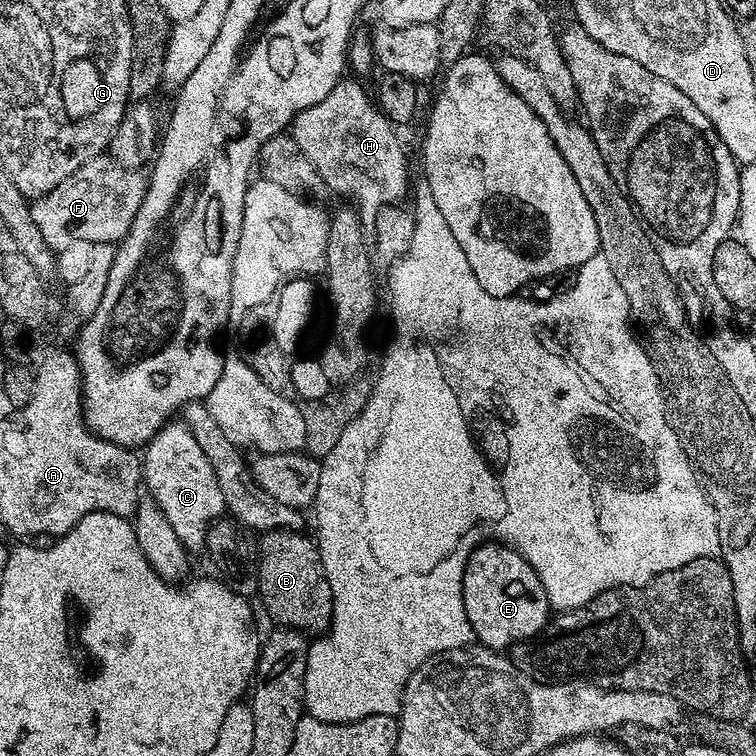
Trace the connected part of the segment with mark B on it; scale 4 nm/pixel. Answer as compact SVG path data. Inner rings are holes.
M279 528L273 532L263 533L258 540L258 557L260 562L255 565L256 574L259 580L258 599L264 603L264 608L268 611L268 616L272 620L277 620L277 625L285 628L295 628L305 634L323 634L332 626L332 591L330 590L330 582L326 582L326 570L322 566L322 554L320 547L316 545L315 539L311 535L303 536L305 533L300 530L293 530L290 528Z

